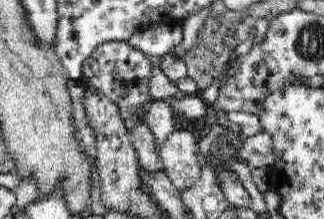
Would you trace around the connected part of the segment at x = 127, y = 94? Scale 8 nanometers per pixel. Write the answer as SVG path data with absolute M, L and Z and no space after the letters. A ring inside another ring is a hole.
M127 41L101 44L84 62L82 76L80 85L83 87L85 83L87 90L99 92L101 96L110 99L118 107L123 121L144 115L141 107L151 99L148 84L152 77L152 63L141 49L131 46Z

